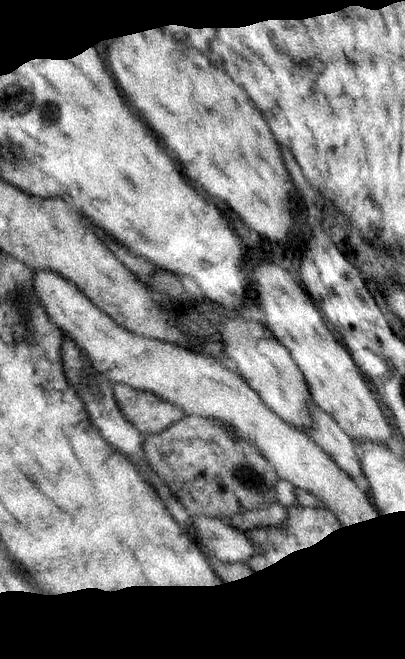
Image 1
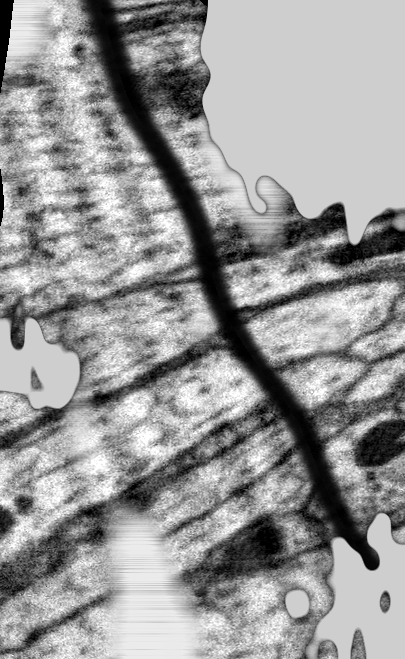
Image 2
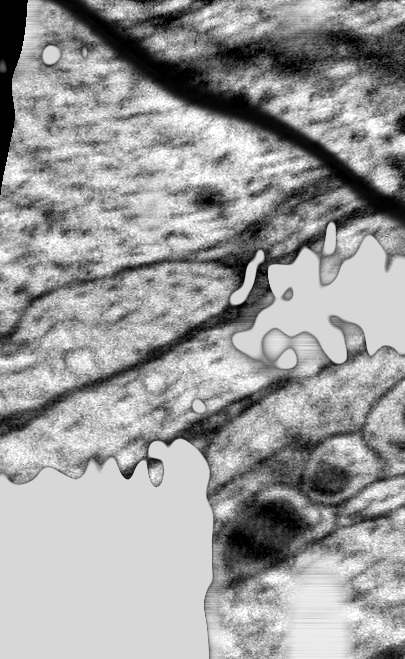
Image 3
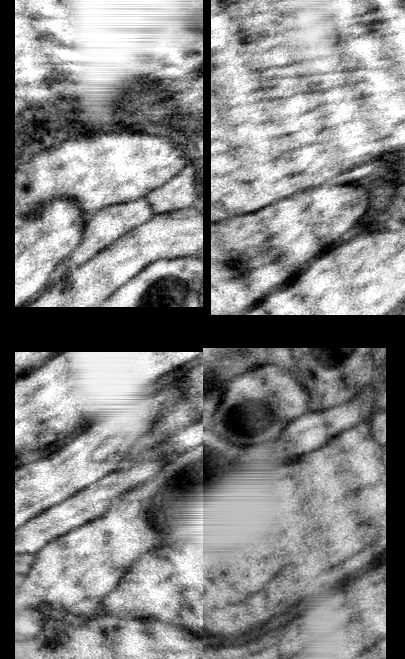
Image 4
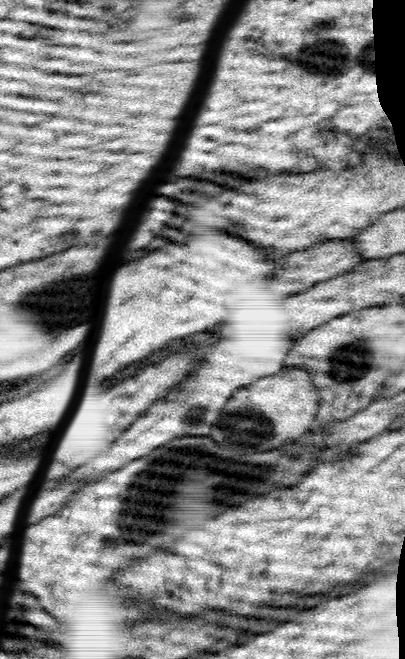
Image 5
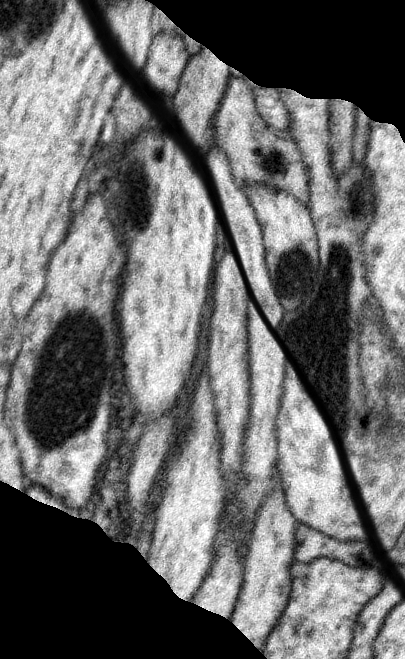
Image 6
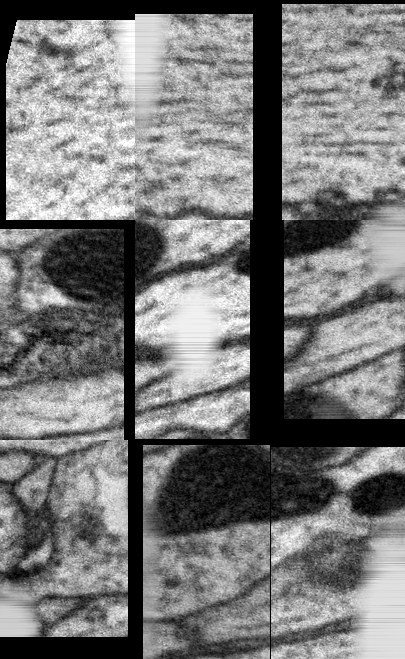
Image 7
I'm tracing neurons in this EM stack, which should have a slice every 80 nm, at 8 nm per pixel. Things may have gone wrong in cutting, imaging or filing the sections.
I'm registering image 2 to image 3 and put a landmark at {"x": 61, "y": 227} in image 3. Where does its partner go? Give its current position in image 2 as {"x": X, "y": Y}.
{"x": 57, "y": 249}

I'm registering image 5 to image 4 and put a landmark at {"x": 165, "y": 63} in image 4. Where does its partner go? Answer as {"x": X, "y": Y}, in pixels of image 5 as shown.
{"x": 347, "y": 99}

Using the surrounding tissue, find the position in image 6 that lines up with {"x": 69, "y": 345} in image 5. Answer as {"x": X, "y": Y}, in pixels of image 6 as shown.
{"x": 107, "y": 410}

